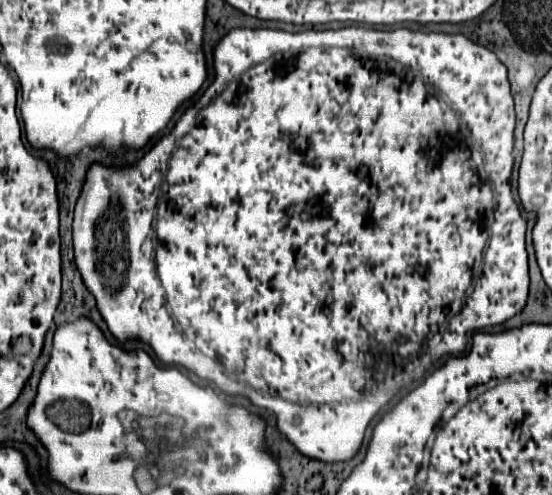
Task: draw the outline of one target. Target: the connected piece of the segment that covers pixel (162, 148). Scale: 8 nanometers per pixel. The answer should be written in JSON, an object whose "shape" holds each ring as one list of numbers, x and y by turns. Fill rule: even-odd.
{"shape":[[344,27,344,29,326,29,323,31,307,30,300,33,286,33,278,29,232,29,228,35,224,35,216,47,214,47,214,81,208,85,208,89,202,93,202,97,184,111,184,115,178,119,174,129,166,133,162,139,158,139,152,149,130,165,104,165,104,163,92,163,86,171,86,179,80,191,80,197,76,201,74,209,74,221,72,221,72,243,74,243,74,257,76,267,82,275,82,281,90,295,96,299,96,307,106,321,110,333,120,341,138,339,146,343,156,357,164,365,180,365,188,371,196,373,200,379,207,382,216,382,226,395,246,395,250,397,252,405,258,410,268,411,276,417,276,431,290,443,298,453,304,457,324,461,324,463,338,463,338,461,350,461,358,455,360,445,364,441,366,427,370,421,378,415,378,411,404,387,412,385,416,379,422,379,424,373,444,355,456,355,466,349,466,343,472,339,472,333,502,325,510,317,518,315,526,307,528,299,528,253,526,253,526,227,528,221,522,217,520,207,512,199,510,191,510,175,512,175,512,149,514,149,514,123,516,123,516,111,514,111,514,99,510,93,508,73,506,67,500,63,496,55,492,55,490,49,470,41,464,35,446,35,446,33,422,33,422,31,410,31,406,27,394,29,394,31,376,31,366,27],[280,93,280,109,270,107,278,101],[118,205,120,211,112,213,110,209],[110,231,120,231,122,237,122,253,112,253,110,247]]}

